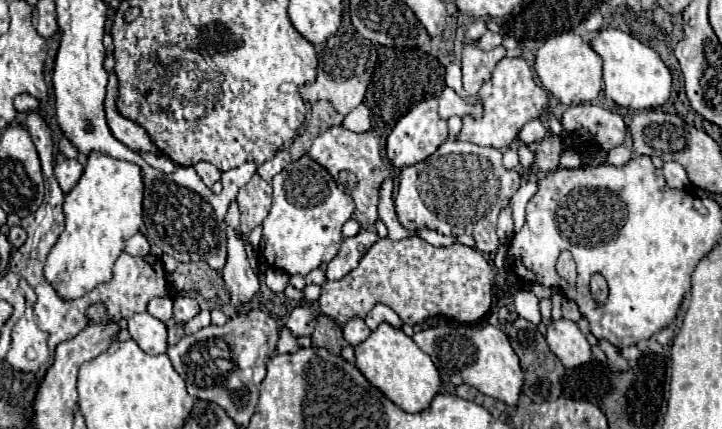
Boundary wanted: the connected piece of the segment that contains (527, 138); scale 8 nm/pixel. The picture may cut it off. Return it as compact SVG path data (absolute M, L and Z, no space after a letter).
M532 120L532 122L528 122L524 128L522 128L522 132L520 132L520 142L524 142L524 144L536 144L536 142L540 142L540 140L544 140L544 136L550 136L550 132L548 132L548 128L544 126L544 122L542 120Z

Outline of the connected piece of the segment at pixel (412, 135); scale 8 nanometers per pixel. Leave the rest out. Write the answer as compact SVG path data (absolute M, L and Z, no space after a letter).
M426 98L416 108L412 108L404 118L400 118L400 122L392 128L386 142L386 152L394 166L404 168L426 160L432 152L438 150L440 144L446 142L446 138L448 138L448 126L438 116L438 98Z

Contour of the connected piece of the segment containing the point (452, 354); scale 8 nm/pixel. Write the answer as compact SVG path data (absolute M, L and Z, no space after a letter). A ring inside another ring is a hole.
M450 320L450 324L440 324L416 332L412 340L432 358L434 366L440 372L448 376L460 372L466 384L508 406L514 406L518 402L524 384L524 374L518 364L518 356L510 346L508 336L500 328L492 324L476 326L476 324L460 324Z

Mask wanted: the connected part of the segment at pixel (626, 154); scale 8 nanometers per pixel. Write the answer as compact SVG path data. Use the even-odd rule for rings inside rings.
M616 146L616 148L612 148L608 152L608 164L614 164L614 166L622 166L630 158L632 158L632 152L628 148L624 148L624 146Z

